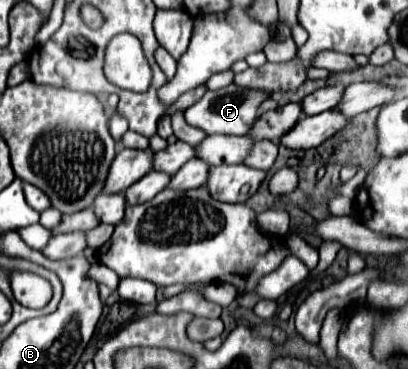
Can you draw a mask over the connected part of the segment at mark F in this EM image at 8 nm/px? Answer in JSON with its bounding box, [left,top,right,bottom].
[184,83,270,135]

